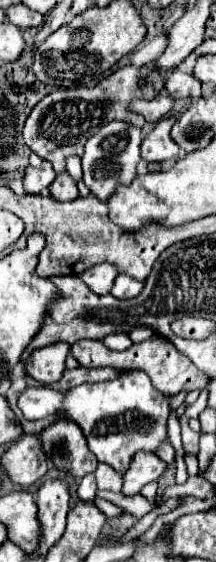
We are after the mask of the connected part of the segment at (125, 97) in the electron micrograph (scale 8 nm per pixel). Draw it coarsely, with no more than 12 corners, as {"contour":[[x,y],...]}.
{"contour":[[127,64],[93,88],[59,88],[31,110],[23,138],[57,174],[111,120],[165,88],[153,64]]}

